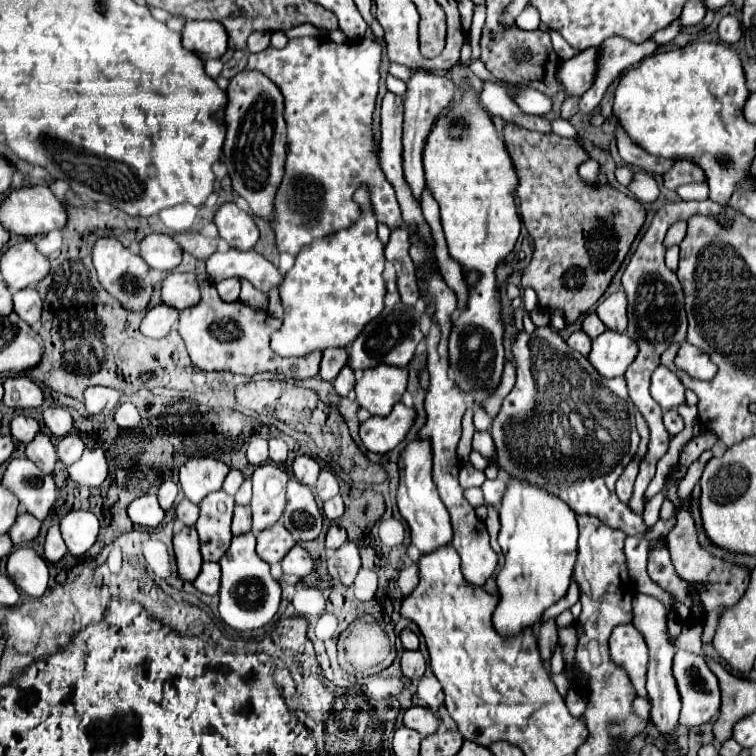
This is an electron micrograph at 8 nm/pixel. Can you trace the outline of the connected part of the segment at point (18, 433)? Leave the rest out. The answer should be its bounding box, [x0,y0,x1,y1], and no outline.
[12,415,40,443]

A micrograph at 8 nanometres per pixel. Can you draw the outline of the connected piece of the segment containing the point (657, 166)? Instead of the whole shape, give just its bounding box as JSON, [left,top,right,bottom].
[616,129,676,175]

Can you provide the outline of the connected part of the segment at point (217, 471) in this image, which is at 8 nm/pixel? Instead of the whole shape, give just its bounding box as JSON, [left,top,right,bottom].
[180,457,230,505]

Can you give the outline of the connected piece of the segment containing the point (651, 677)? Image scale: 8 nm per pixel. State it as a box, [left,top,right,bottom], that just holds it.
[632,593,680,735]

